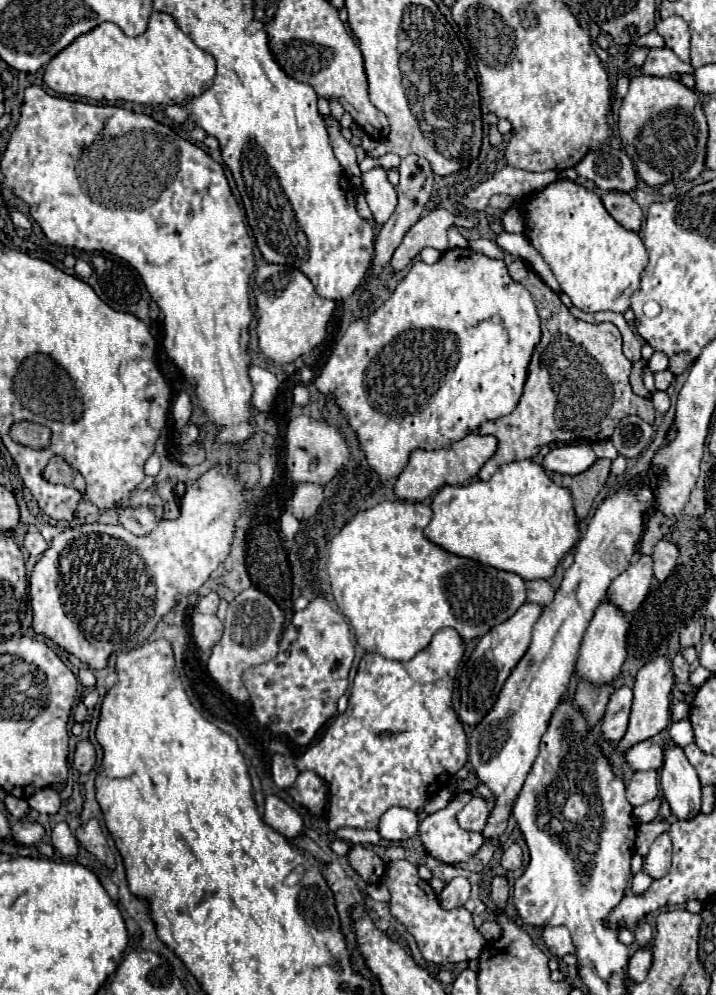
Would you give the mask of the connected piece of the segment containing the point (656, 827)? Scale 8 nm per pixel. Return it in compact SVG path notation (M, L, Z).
M650 821L650 823L644 823L638 827L638 837L636 837L636 851L644 857L648 853L648 847L650 843L664 831L670 829L670 823L666 821Z

